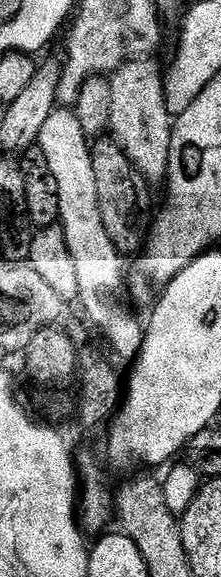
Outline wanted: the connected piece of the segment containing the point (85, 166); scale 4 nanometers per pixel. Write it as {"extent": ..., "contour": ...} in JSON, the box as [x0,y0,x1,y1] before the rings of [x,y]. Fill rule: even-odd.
{"extent":[37,106,144,362],"contour":[[[66,106],[55,110],[48,122],[44,122],[44,130],[40,130],[37,147],[44,158],[48,158],[48,166],[60,190],[60,222],[66,229],[66,241],[81,274],[80,300],[86,303],[91,322],[106,335],[115,354],[122,360],[133,362],[142,351],[144,324],[130,313],[129,306],[121,300],[128,284],[128,272],[126,276],[122,269],[123,253],[111,242],[102,221],[92,144],[77,111]]]}

